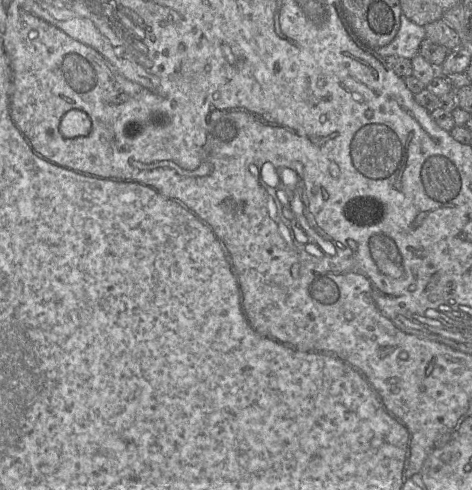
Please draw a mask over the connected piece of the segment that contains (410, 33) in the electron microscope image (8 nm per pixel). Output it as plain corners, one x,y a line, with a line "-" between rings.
405,16
400,17
400,26
391,43
376,50
377,53
385,58
388,56
398,56
412,59
419,53
421,42
426,38
425,29

